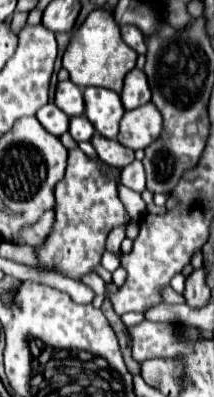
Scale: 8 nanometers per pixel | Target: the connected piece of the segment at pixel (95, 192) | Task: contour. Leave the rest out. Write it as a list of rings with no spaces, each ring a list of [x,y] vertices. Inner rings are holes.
[[[79,148],[69,150],[65,178],[55,188],[55,224],[51,236],[47,238],[47,244],[37,250],[39,258],[45,264],[51,264],[57,268],[57,272],[79,280],[83,274],[91,272],[91,268],[101,262],[107,234],[113,228],[129,222],[129,214],[117,196],[117,184],[117,168],[111,168],[101,160],[89,158]]]

